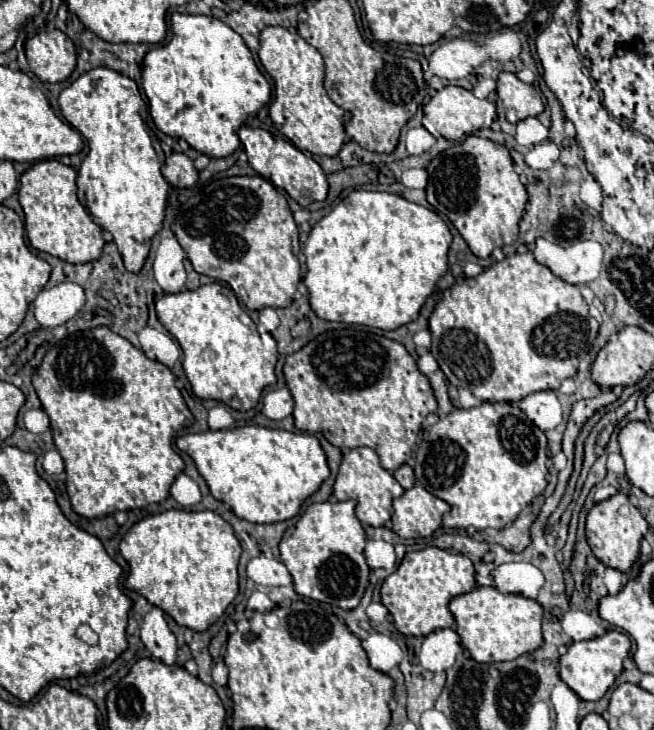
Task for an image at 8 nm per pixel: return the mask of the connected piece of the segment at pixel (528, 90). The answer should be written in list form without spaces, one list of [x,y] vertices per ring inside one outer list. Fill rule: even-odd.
[[[502,72],[497,78],[496,93],[506,108],[506,118],[516,124],[528,116],[538,116],[544,110],[542,98],[532,84],[524,84],[510,72]]]

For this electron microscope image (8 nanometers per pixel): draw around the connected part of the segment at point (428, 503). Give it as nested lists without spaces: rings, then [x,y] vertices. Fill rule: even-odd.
[[[414,484],[394,500],[392,530],[400,538],[426,538],[440,526],[442,514],[448,510],[450,506],[444,500],[432,496],[420,484]]]

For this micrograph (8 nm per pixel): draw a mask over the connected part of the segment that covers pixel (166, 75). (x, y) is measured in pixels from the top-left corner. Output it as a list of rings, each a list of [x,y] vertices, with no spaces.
[[[172,14],[170,40],[158,48],[152,48],[142,62],[142,86],[148,98],[148,108],[154,124],[168,136],[184,138],[194,150],[208,158],[224,158],[238,146],[238,128],[244,120],[258,112],[270,100],[270,84],[252,60],[250,50],[242,38],[218,18]]]

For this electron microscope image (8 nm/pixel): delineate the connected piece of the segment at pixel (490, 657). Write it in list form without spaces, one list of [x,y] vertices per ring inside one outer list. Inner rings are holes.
[[[476,586],[472,592],[452,598],[450,612],[454,614],[456,634],[460,634],[464,650],[468,650],[476,662],[514,660],[542,646],[542,606],[536,600],[518,594],[500,594],[496,588]]]

